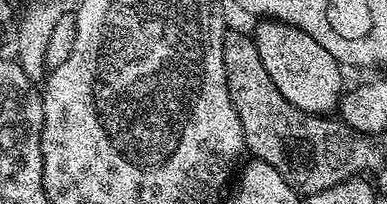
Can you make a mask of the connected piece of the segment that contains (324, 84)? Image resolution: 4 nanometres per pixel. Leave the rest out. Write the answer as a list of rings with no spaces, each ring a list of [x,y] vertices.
[[[263,19],[256,23],[259,24],[256,25],[255,31],[253,30],[253,38],[257,45],[257,54],[261,57],[261,65],[265,65],[269,77],[273,77],[273,85],[281,89],[285,101],[297,105],[297,109],[310,115],[330,116],[338,108],[339,100],[342,99],[345,90],[344,68],[333,57],[333,53],[329,53],[329,49],[324,49],[320,43],[313,41],[309,33],[288,23],[282,23],[280,19]]]

